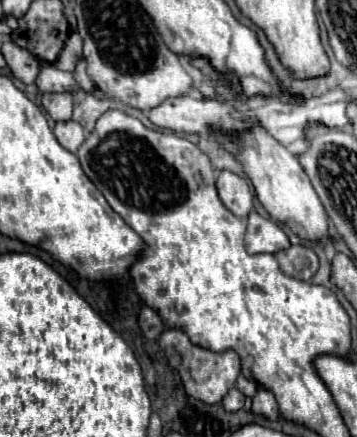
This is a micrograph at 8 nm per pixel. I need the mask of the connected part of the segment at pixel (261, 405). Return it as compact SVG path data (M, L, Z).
M262 387L258 389L256 397L252 399L252 411L258 413L258 415L264 415L264 417L270 419L270 421L274 421L274 419L280 417L280 413L278 413L278 403L276 403L274 395L272 395L268 389L262 389Z

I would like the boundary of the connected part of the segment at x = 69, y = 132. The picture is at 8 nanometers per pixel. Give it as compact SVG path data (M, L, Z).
M58 121L56 127L54 127L54 135L56 135L58 143L60 143L64 149L72 151L72 153L76 153L78 147L80 147L80 145L84 143L84 139L86 139L82 125L76 123L76 121Z

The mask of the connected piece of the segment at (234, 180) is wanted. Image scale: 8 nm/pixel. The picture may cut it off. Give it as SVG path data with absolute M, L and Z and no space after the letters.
M220 171L216 179L216 189L222 199L222 203L236 215L246 219L250 209L252 209L252 191L246 179L242 179L236 173L230 171Z

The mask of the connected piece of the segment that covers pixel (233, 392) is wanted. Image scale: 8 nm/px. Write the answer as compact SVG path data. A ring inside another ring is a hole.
M232 387L226 395L226 399L222 401L222 407L226 411L240 411L244 407L244 395L236 387Z

